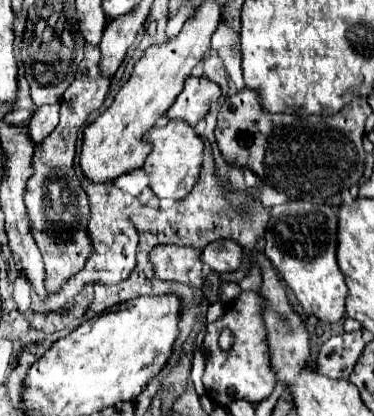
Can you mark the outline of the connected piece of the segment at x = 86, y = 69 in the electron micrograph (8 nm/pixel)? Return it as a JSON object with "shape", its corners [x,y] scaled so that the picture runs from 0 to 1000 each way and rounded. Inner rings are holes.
{"shape":[[[227,111],[227,139],[211,154],[201,197],[174,216],[163,240],[163,288],[152,308],[94,356],[88,418],[67,457],[67,495],[83,524],[83,567],[94,572],[115,630],[120,630],[120,692],[126,702],[158,702],[168,683],[222,649],[243,615],[243,563],[233,563],[233,529],[243,524],[243,495],[233,462],[201,423],[201,351],[206,317],[233,293],[238,274],[259,264],[291,216],[291,188],[265,178],[265,115]]]}

